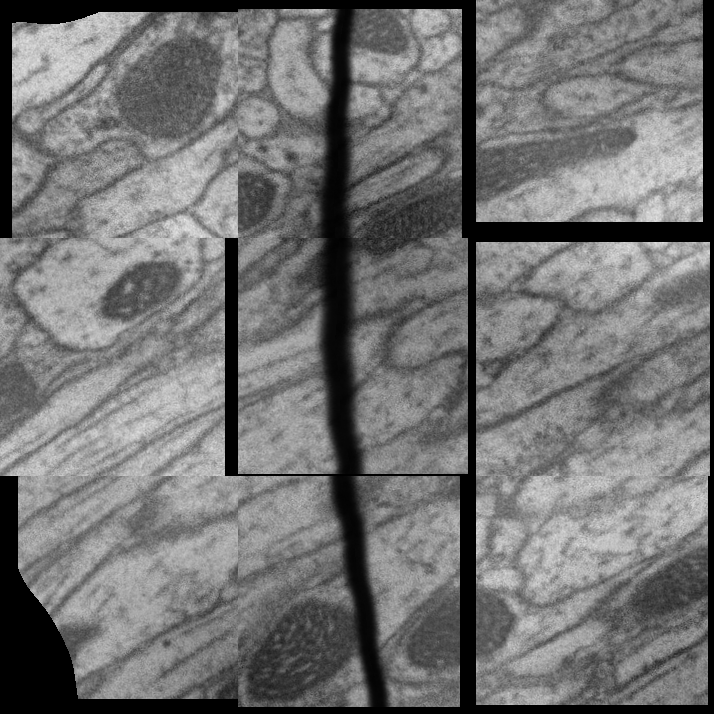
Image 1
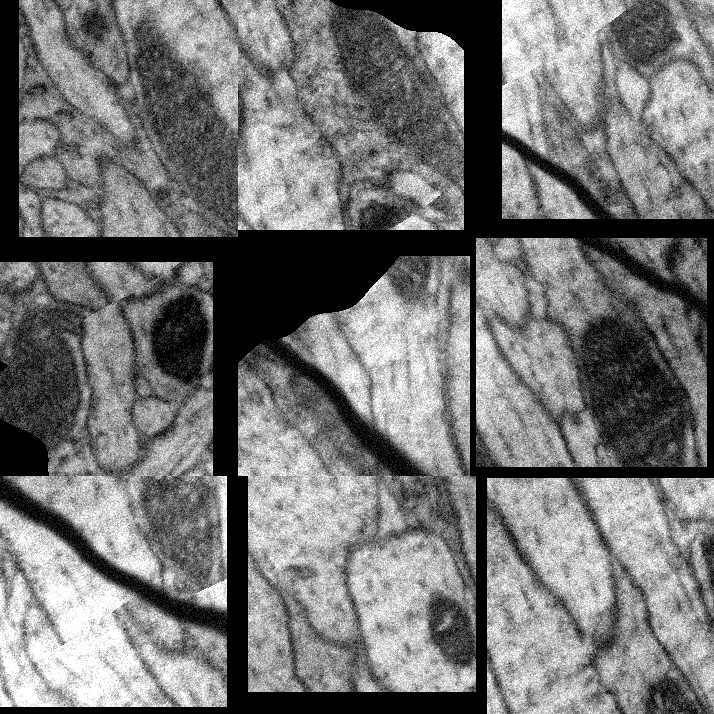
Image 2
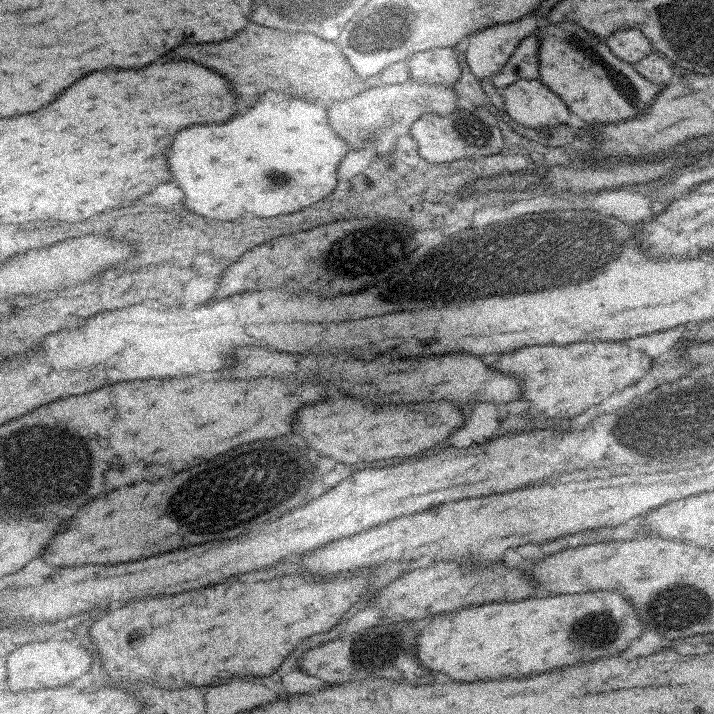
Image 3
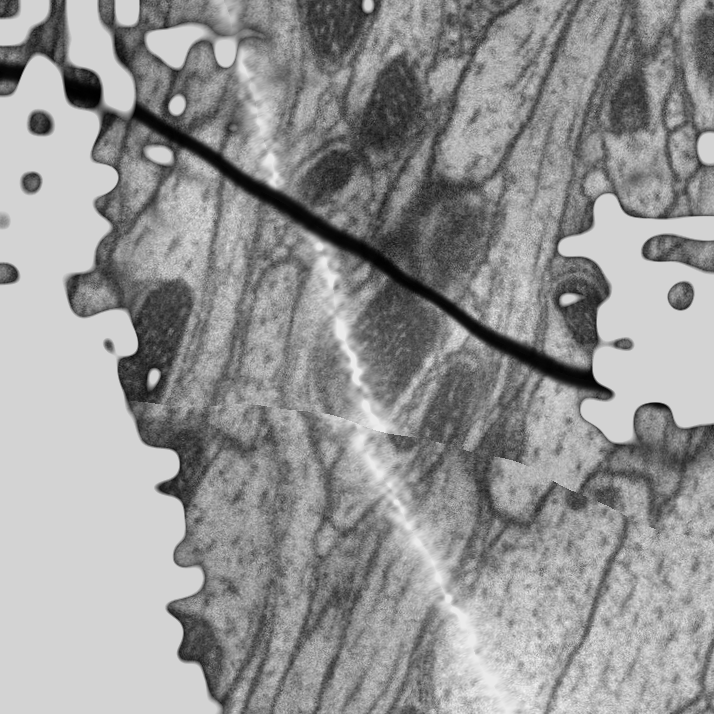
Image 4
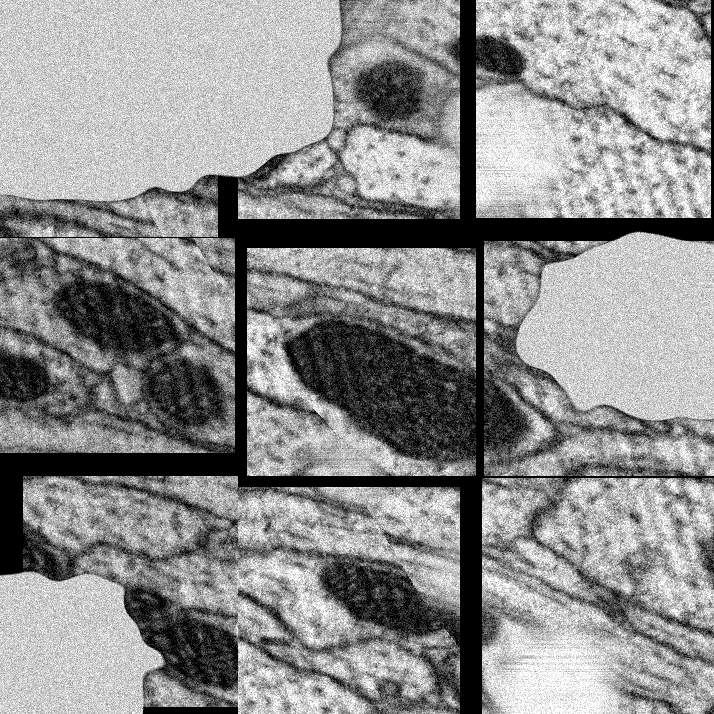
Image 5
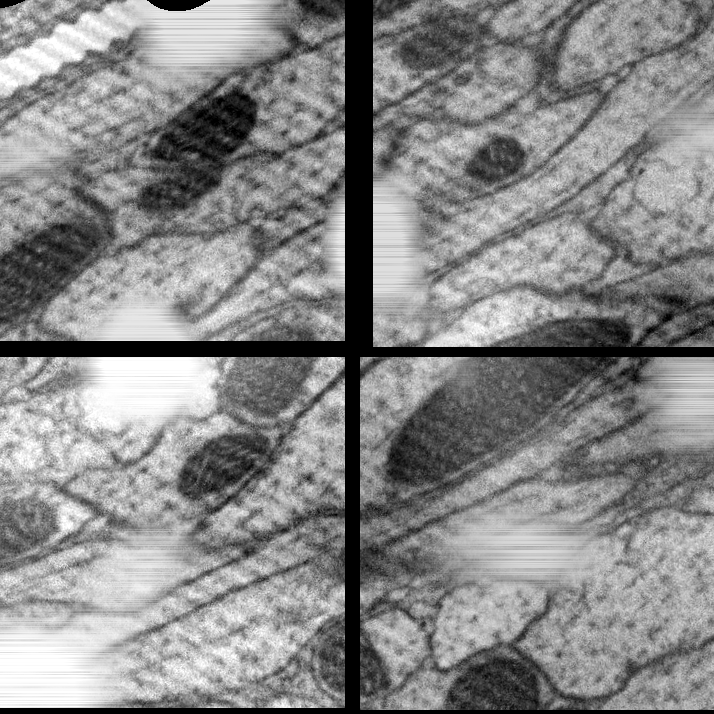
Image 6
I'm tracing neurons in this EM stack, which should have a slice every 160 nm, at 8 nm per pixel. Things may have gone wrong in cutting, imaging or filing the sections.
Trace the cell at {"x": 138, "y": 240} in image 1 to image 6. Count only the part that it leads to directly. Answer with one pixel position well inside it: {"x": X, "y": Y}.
{"x": 471, "y": 618}

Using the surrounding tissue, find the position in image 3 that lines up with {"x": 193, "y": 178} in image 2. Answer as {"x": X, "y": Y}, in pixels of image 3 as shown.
{"x": 572, "y": 218}

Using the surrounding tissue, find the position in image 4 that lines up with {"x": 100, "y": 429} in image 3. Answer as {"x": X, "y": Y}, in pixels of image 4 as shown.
{"x": 228, "y": 591}

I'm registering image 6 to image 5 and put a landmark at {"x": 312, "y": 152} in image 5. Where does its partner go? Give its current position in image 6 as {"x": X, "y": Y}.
{"x": 415, "y": 646}

